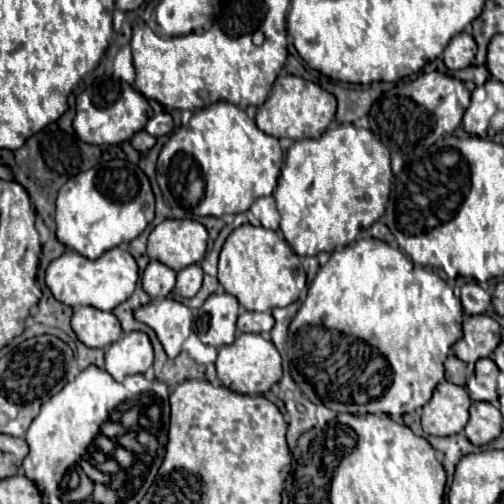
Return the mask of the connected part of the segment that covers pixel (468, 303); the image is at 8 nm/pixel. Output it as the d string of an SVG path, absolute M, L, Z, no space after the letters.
M466 283L462 287L462 307L464 307L464 313L468 315L480 315L480 313L486 313L486 309L490 307L492 303L492 297L488 291L484 291L478 283Z

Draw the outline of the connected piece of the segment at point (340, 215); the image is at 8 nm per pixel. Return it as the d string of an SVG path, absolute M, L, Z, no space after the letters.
M340 125L320 139L296 141L274 191L284 239L300 257L346 247L384 213L390 181L390 151L368 129Z

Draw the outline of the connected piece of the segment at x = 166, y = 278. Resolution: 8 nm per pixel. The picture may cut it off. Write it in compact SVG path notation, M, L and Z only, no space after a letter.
M152 259L148 263L148 267L144 269L144 275L142 275L142 287L144 287L144 291L152 299L156 299L156 297L170 295L174 285L176 285L176 271L172 271L164 263Z

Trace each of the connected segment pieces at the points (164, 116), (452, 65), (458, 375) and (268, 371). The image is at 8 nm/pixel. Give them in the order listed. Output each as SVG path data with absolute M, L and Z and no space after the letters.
M164 111L164 113L158 113L154 115L148 123L146 123L146 131L154 137L160 137L160 135L168 135L172 131L172 117Z
M460 33L452 37L448 47L442 53L442 61L448 69L464 69L474 63L476 43L468 33Z
M450 353L448 359L446 359L446 379L450 383L456 383L456 385L462 385L464 387L469 376L466 367L467 364L464 361L456 359L456 355Z
M238 335L232 345L218 349L216 371L222 385L236 393L266 393L282 377L282 357L274 343L262 335Z

